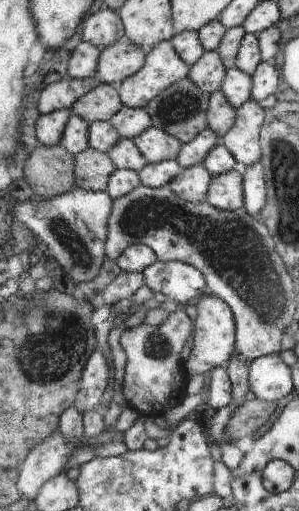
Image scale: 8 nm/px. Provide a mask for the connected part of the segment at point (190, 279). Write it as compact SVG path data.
M158 260L144 271L146 285L162 298L174 299L182 307L197 304L209 295L206 275L194 265L181 260Z

